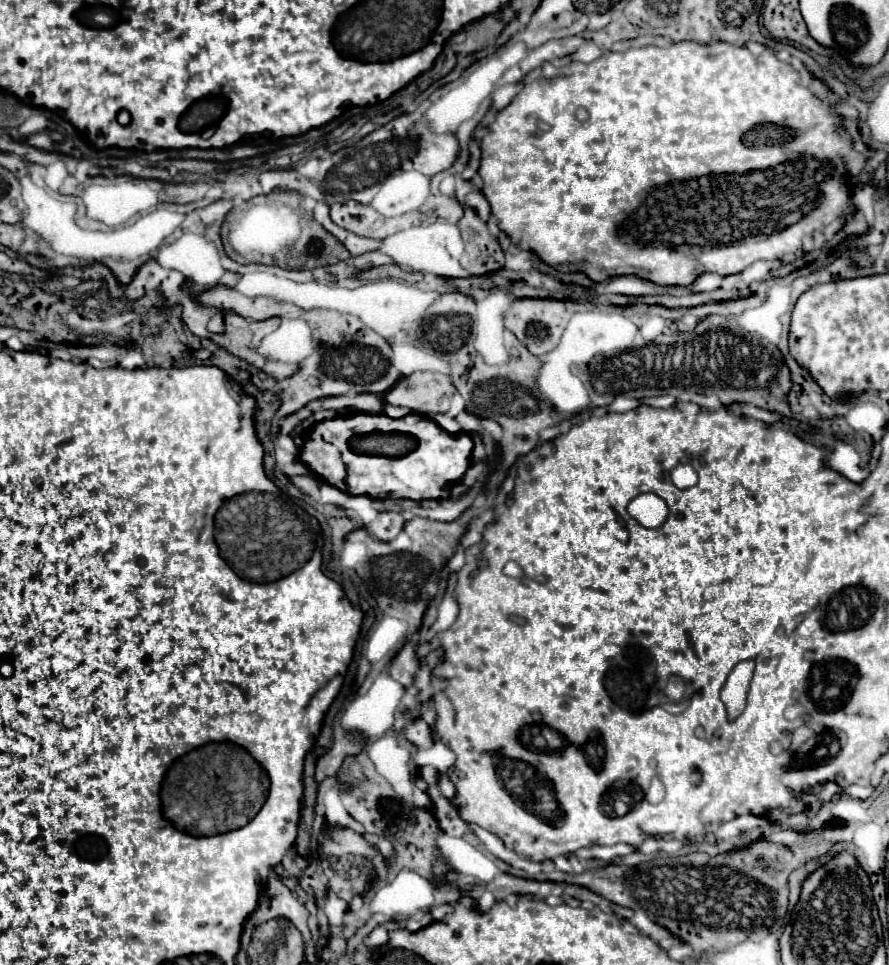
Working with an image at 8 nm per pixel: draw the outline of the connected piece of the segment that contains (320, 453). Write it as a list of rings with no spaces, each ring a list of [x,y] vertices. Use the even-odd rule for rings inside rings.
[[[355,413],[349,417],[333,417],[315,423],[303,435],[301,461],[305,467],[321,481],[337,487],[349,495],[367,495],[373,499],[437,499],[447,497],[451,483],[457,483],[469,467],[473,439],[467,433],[447,433],[435,421],[425,415],[409,413],[401,419],[391,419],[387,415]],[[367,433],[401,433],[415,441],[415,449],[403,457],[381,457],[381,455],[361,455],[349,449],[349,439],[353,435]]]

